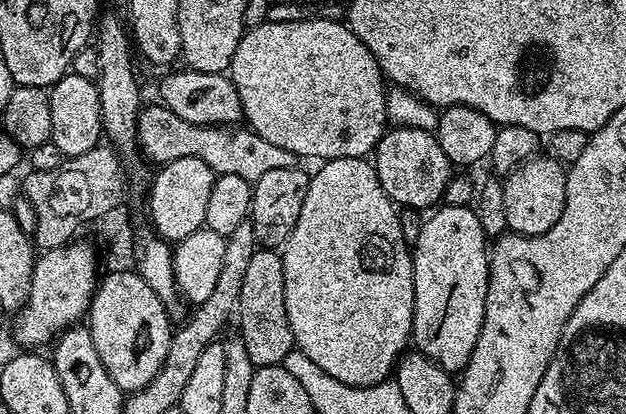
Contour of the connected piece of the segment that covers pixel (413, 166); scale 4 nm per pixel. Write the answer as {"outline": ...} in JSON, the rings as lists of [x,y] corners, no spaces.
{"outline":[[[394,126],[383,131],[382,141],[372,153],[372,163],[374,173],[380,178],[380,186],[384,186],[395,205],[403,209],[433,209],[443,199],[452,177],[451,162],[441,150],[437,136],[424,129]]]}

